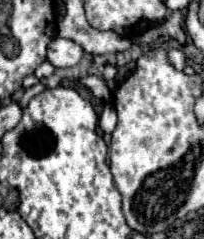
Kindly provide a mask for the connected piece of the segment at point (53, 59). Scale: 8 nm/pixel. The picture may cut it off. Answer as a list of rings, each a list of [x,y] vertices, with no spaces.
[[[55,37],[47,45],[47,61],[53,67],[75,67],[83,57],[83,49],[69,39]]]

